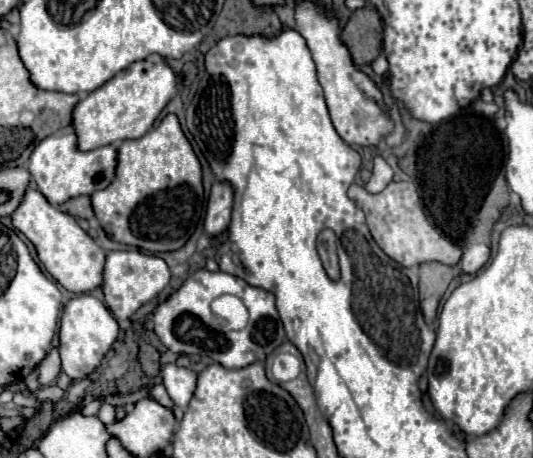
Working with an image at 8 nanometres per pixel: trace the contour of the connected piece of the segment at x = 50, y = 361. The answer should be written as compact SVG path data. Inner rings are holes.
M53 347L52 350L48 352L48 356L44 358L37 368L39 370L39 384L52 384L52 382L58 378L58 374L62 372L58 347Z

